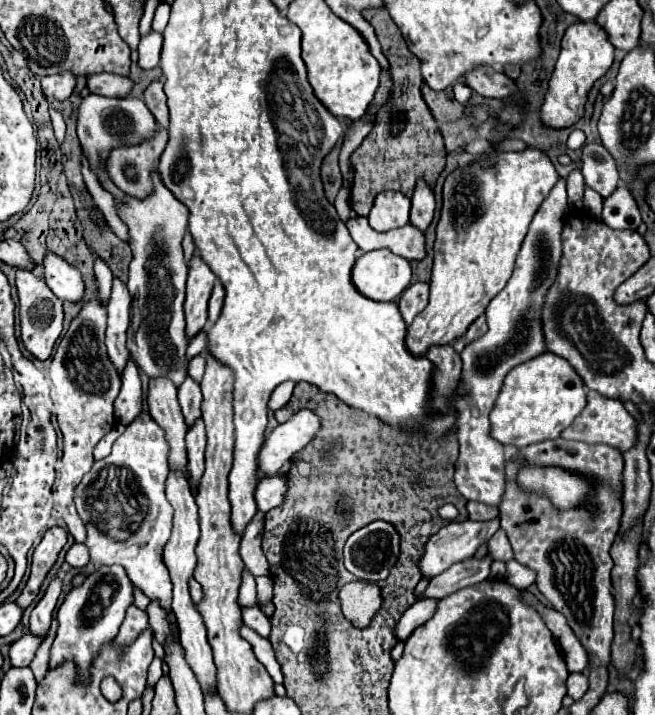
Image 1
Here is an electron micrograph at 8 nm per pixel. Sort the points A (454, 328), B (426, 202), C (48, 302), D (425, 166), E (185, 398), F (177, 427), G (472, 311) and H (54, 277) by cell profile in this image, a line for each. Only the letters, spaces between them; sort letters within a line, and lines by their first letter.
A G
B
C
D
E
F
H

